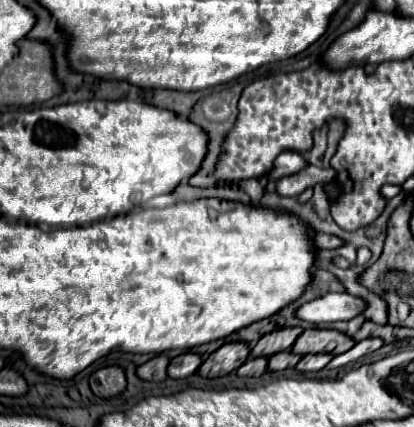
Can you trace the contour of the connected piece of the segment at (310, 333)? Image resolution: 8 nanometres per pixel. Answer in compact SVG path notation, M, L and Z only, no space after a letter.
M306 329L296 343L292 345L294 353L308 355L308 353L330 353L340 355L344 351L350 351L356 345L354 339L348 335L334 331L334 329Z

